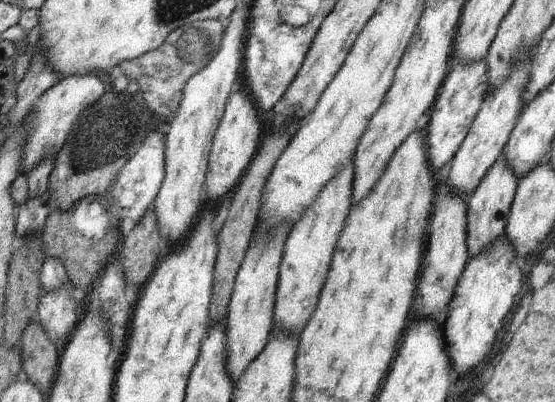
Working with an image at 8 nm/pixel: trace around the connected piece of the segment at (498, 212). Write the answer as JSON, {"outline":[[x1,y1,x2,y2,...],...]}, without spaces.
{"outline":[[503,154,495,161,495,165,487,171,477,189,468,195,467,204,467,251,469,259,477,257,487,245,491,245,495,239,504,236,505,228,508,223,508,215,512,206,517,185,517,176,513,169,507,165,506,157]]}

